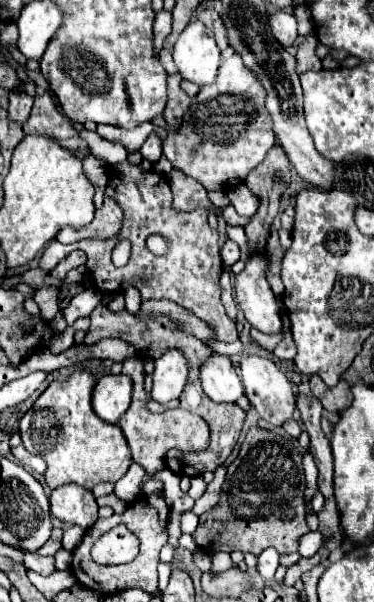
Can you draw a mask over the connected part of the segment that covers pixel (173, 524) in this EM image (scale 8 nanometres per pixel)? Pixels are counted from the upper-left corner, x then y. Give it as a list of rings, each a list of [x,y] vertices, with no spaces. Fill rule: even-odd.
[[[170,513],[168,517],[168,535],[170,535],[170,543],[174,543],[174,547],[178,547],[178,537],[182,535],[180,531],[180,513]]]

